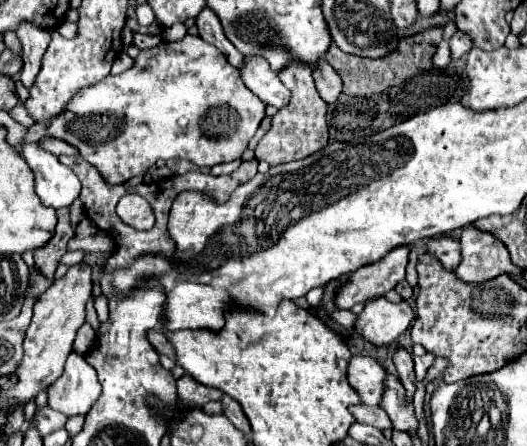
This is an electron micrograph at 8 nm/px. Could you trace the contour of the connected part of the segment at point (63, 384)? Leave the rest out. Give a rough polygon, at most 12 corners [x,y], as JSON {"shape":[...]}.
{"shape":[[72,351],[64,375],[48,387],[48,405],[86,415],[98,397],[94,367]]}

